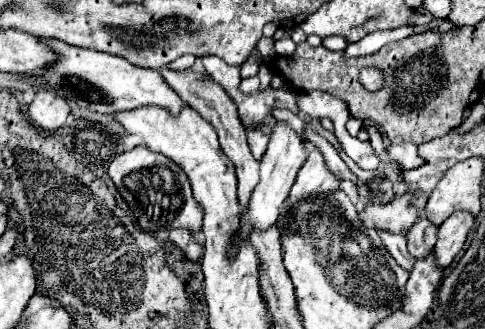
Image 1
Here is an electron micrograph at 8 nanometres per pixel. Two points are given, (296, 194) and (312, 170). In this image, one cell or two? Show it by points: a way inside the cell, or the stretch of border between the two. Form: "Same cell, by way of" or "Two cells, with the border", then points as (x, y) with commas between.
Same cell, by way of (303, 182)

